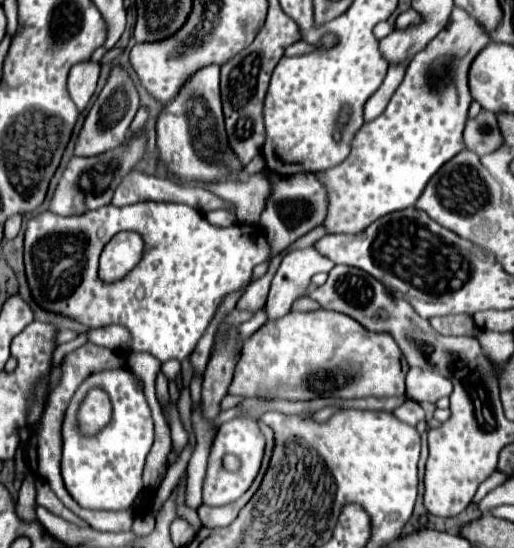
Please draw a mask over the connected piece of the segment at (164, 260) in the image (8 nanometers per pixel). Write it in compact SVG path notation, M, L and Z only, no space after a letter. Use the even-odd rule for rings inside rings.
M134 203L128 207L106 205L84 215L58 217L50 211L34 215L26 225L24 237L24 265L26 279L36 305L44 311L68 317L86 329L102 329L108 325L122 325L130 331L128 349L124 351L124 363L134 353L150 353L160 363L170 359L184 361L192 355L208 325L216 317L220 303L252 281L252 269L272 259L272 249L266 235L254 225L216 227L190 205L182 203ZM120 231L142 231L146 243L144 259L134 271L130 271L120 283L102 283L98 279L98 259L104 245Z

